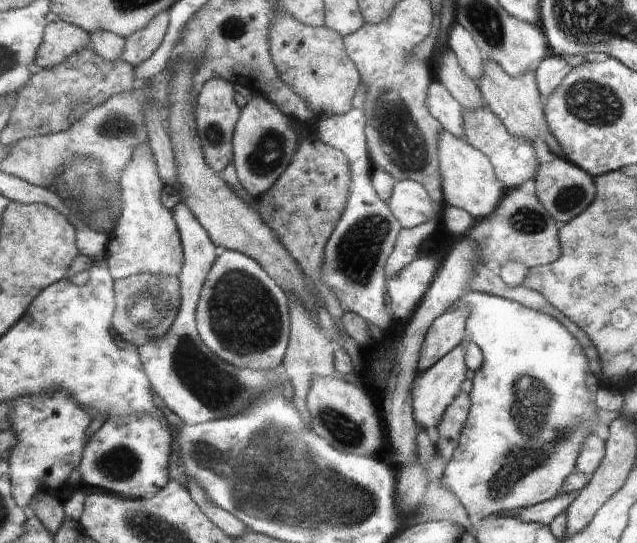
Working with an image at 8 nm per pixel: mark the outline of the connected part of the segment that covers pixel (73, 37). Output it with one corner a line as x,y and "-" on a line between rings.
59,20
48,26
44,44
38,53
36,67
45,69
59,65
74,53
92,45
92,35
81,26

